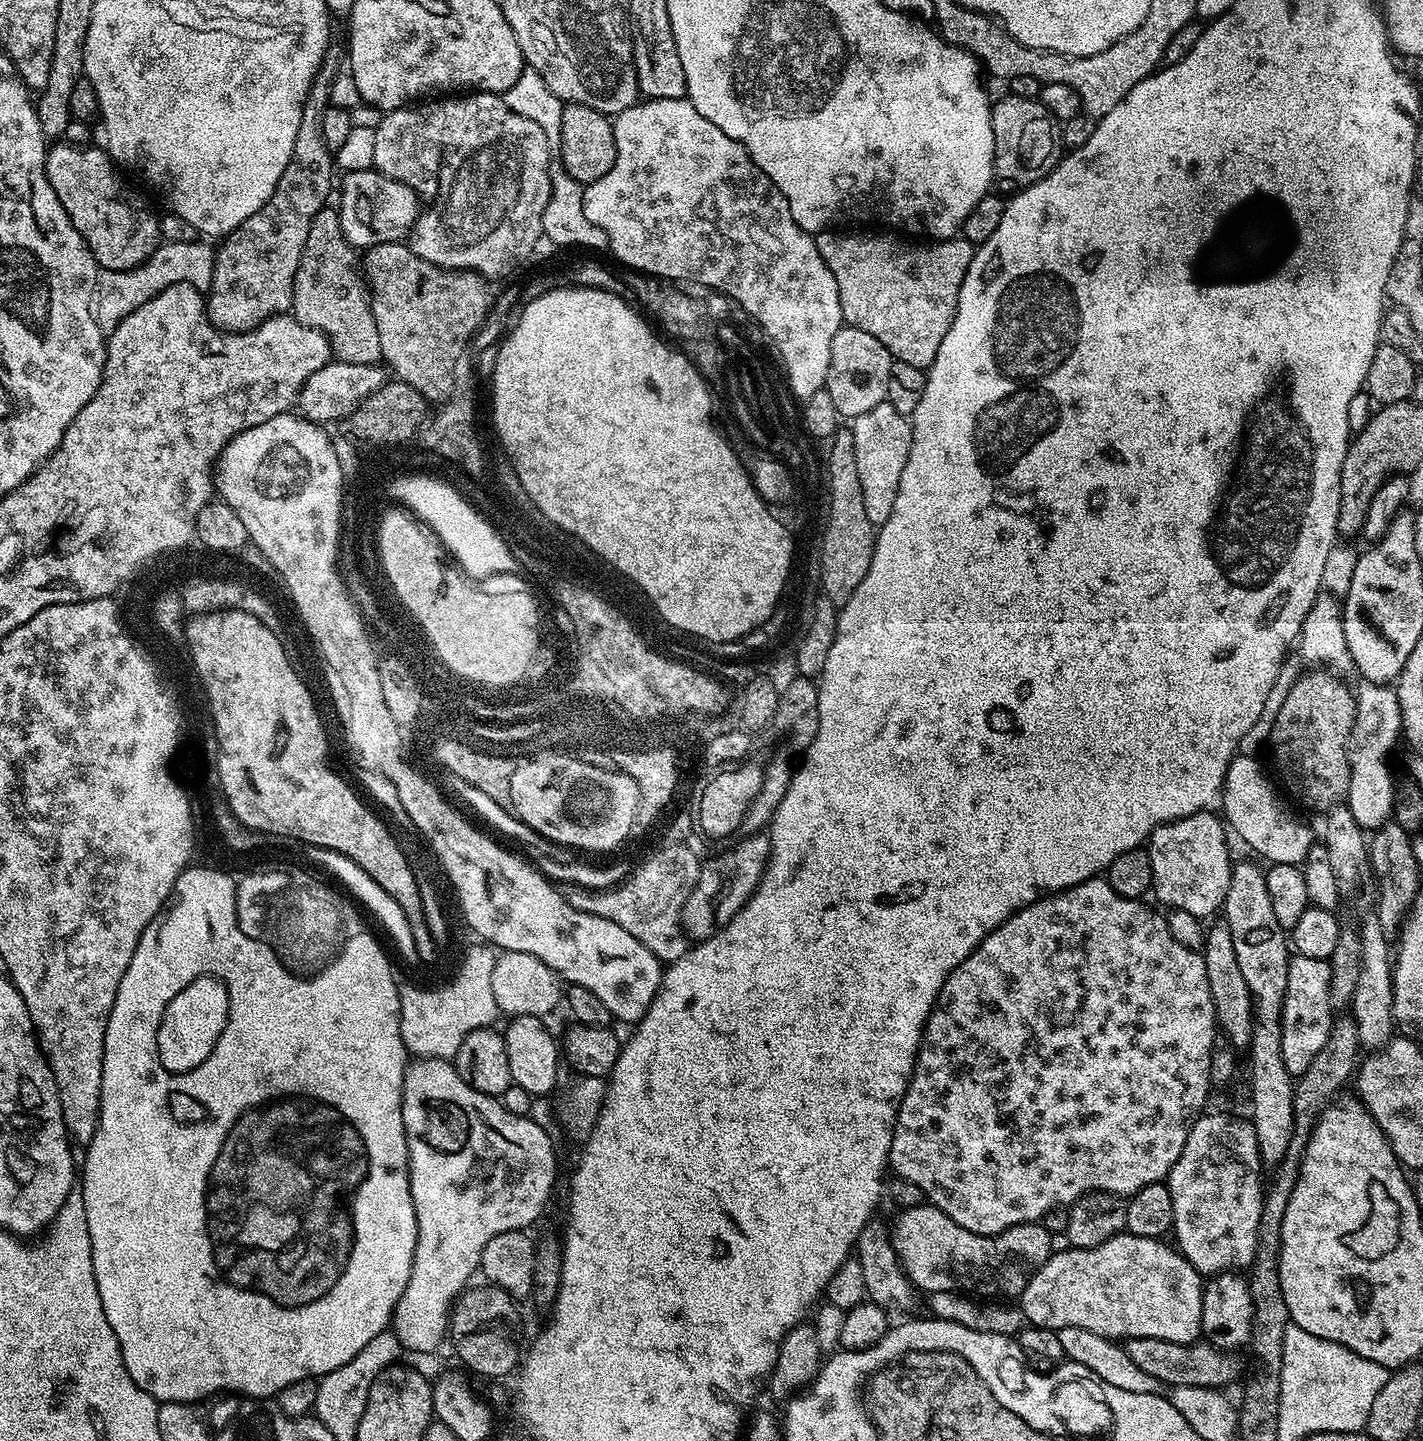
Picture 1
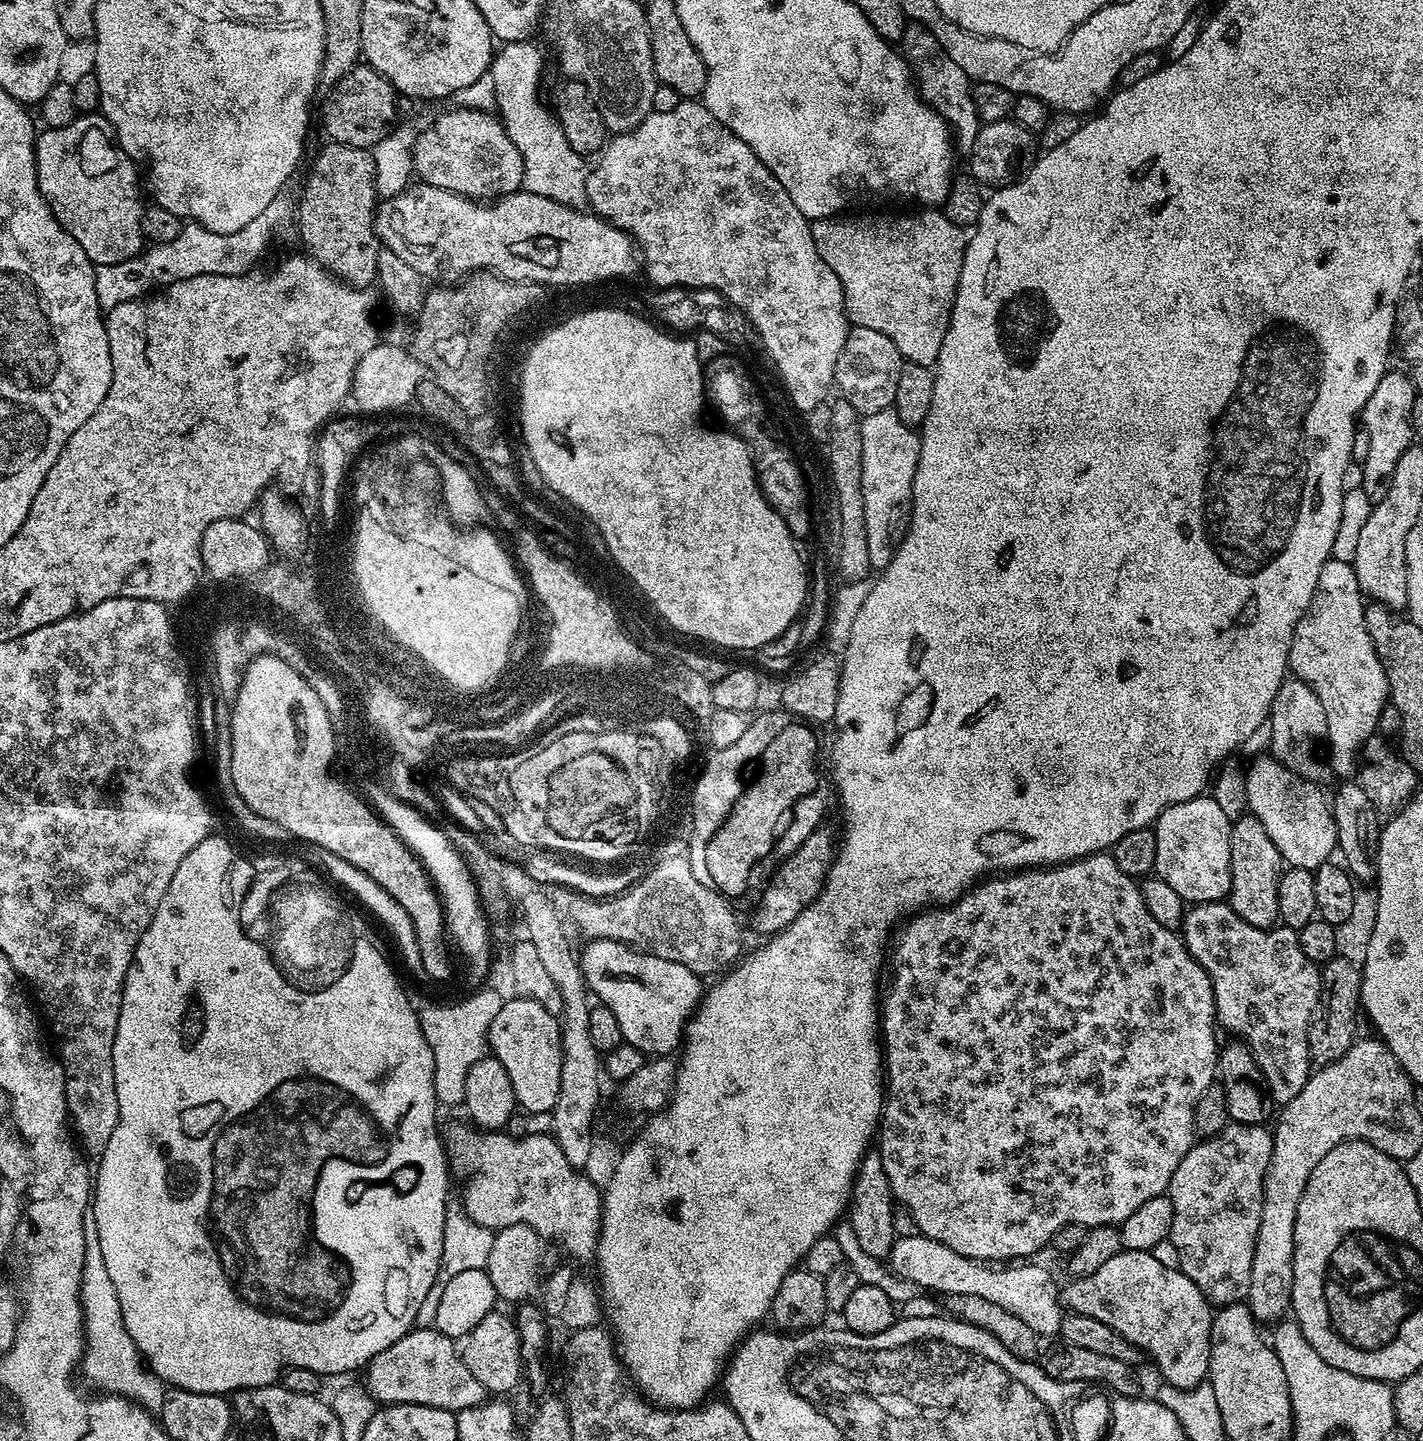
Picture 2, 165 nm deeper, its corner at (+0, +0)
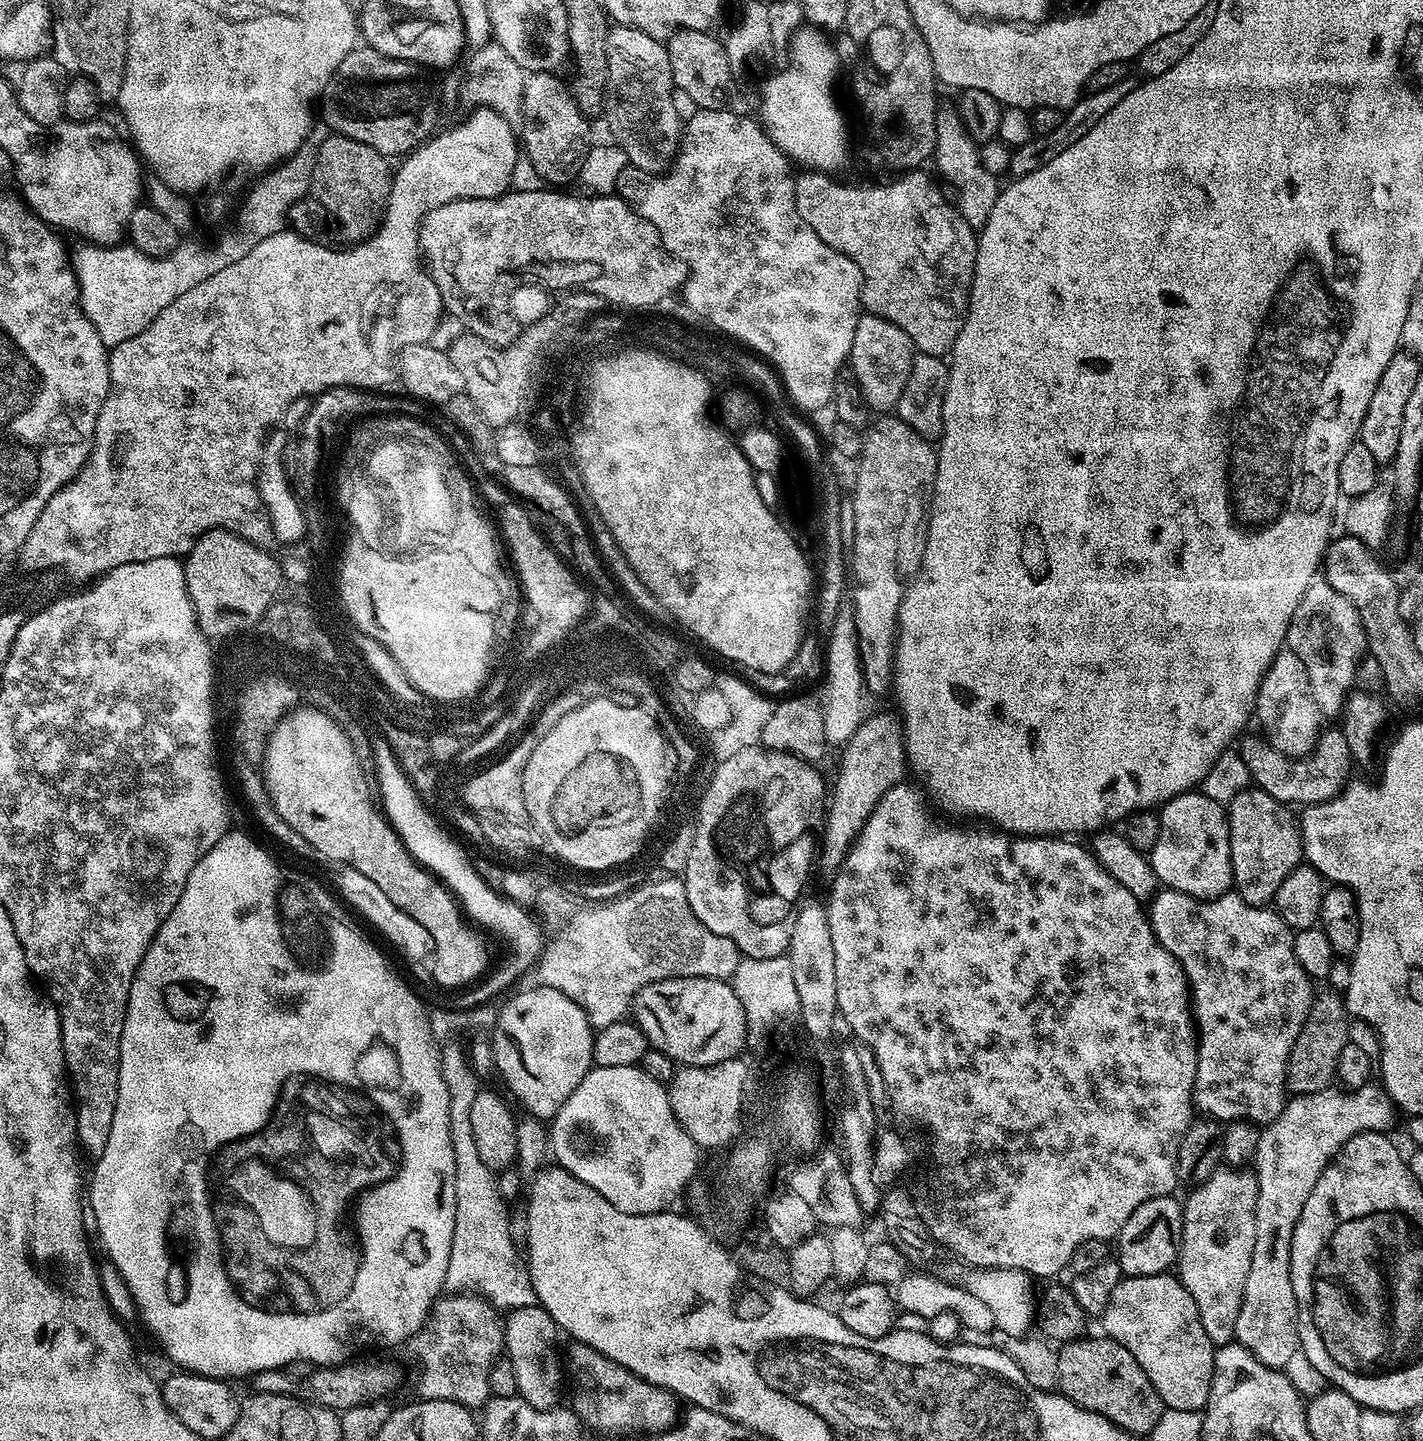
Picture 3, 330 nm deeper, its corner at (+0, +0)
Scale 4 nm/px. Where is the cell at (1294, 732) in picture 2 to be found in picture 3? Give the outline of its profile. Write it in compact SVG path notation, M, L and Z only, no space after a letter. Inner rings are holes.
M1281 650L1264 671L1258 686L1254 716L1257 721L1260 719L1259 731L1263 739L1284 756L1307 756L1316 745L1322 731L1322 715L1310 690L1306 666L1302 666L1302 658L1298 658L1298 654Z

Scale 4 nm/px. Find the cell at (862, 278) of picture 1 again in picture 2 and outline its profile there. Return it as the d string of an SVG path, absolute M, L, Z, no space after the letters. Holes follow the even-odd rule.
M912 211L916 212L909 216L864 216L859 220L849 215L847 218L813 220L812 237L818 254L822 254L826 266L830 266L830 270L838 274L838 282L842 282L844 312L848 315L849 325L866 326L866 330L886 334L886 338L898 346L907 363L932 368L950 326L968 236L965 229L950 222L943 211Z

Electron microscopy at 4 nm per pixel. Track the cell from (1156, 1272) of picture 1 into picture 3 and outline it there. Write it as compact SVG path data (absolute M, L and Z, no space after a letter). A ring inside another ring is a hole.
M1162 1272L1153 1276L1124 1276L1118 1286L1114 1286L1110 1302L1106 1302L1103 1320L1103 1331L1108 1339L1118 1341L1126 1346L1126 1350L1130 1350L1130 1354L1134 1354L1134 1362L1138 1362L1138 1366L1146 1370L1146 1378L1150 1378L1154 1390L1158 1390L1165 1408L1199 1412L1208 1405L1216 1354L1210 1338L1206 1338L1206 1330L1202 1330L1198 1306L1194 1306L1194 1298L1190 1298L1180 1279Z

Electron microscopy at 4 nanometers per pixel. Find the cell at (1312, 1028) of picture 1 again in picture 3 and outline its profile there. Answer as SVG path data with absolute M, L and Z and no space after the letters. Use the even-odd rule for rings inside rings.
M1161 887L1147 905L1146 915L1158 942L1163 948L1170 950L1170 954L1174 954L1174 958L1184 971L1185 979L1188 980L1190 1007L1196 1029L1196 1077L1192 1091L1195 1111L1201 1117L1219 1122L1247 1122L1257 1126L1274 1122L1274 1118L1278 1118L1286 1103L1286 1066L1290 1058L1290 1050L1294 1050L1294 1042L1298 1042L1302 1022L1306 1022L1314 999L1313 981L1306 974L1306 970L1298 966L1298 958L1294 958L1293 929L1289 928L1288 923L1276 913L1275 907L1250 906L1250 902L1243 900L1235 890L1229 890L1223 896L1216 896L1212 900L1199 900L1173 888Z

